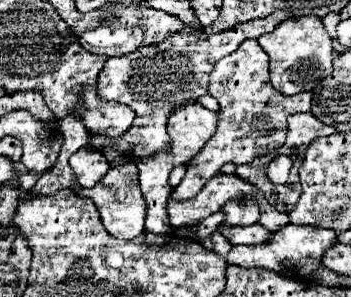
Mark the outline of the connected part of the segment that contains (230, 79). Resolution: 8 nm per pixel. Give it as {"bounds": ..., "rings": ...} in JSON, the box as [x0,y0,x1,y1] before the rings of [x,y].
{"bounds":[169,39,311,201],"rings":[[[247,39],[237,51],[219,59],[211,73],[209,95],[219,101],[219,127],[209,143],[187,163],[187,173],[183,181],[171,191],[169,199],[187,201],[199,195],[207,179],[217,175],[225,163],[249,163],[255,157],[273,153],[285,143],[287,117],[293,113],[311,111],[311,91],[287,97],[269,81],[269,57],[261,49],[257,39]]]}

